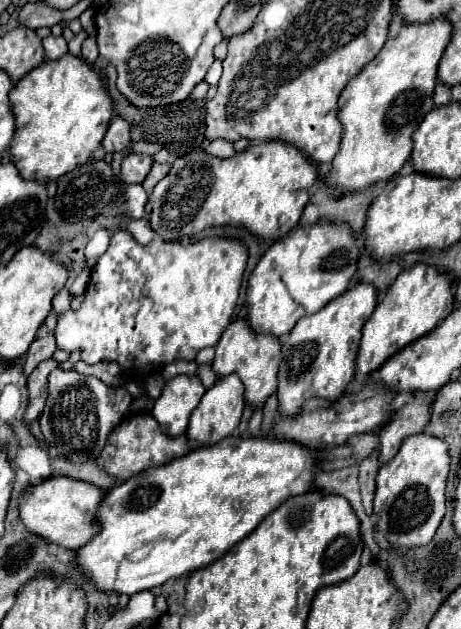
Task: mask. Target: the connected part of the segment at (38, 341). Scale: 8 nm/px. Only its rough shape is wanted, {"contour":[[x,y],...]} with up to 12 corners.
{"contour":[[53,332],[35,338],[25,356],[25,374],[49,360],[55,346]]}

